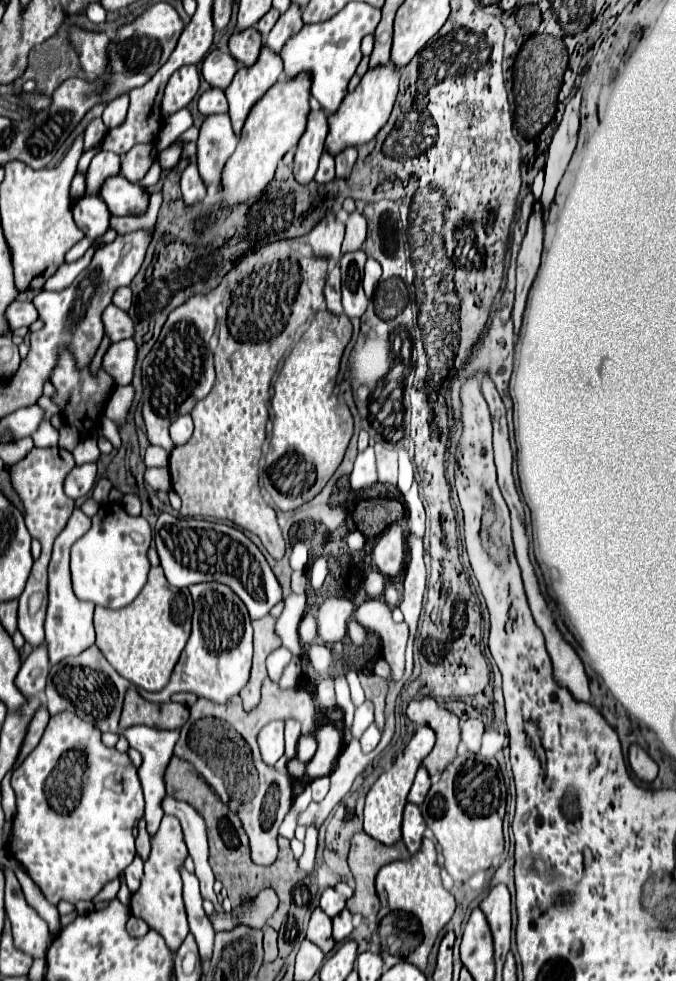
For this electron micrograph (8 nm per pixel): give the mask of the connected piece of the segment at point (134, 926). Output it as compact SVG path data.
M130 916L130 918L128 918L128 922L126 922L126 930L128 930L128 934L130 934L130 936L138 938L138 936L144 936L150 928L148 928L148 924L144 924L144 920L142 920L142 918Z

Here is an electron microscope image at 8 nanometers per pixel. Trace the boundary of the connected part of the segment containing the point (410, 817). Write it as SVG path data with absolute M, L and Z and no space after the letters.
M408 802L404 808L404 820L402 820L402 842L406 844L410 854L418 852L424 830L426 830L426 824L419 806Z

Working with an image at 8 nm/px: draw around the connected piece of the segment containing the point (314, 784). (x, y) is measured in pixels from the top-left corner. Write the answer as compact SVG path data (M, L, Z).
M326 776L324 778L316 778L316 780L310 782L310 788L312 788L312 794L314 794L314 800L316 802L320 802L326 796L328 786L330 786L330 780Z

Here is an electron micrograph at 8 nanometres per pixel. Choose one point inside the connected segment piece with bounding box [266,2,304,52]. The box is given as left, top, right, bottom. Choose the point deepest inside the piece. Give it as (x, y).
(289, 23)

